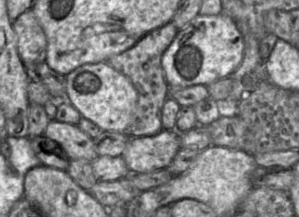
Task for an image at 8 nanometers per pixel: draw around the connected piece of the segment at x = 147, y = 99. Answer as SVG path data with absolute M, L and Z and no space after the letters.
M172 22L154 29L143 36L131 48L111 56L106 62L127 76L137 90L137 109L134 120L128 127L130 137L151 136L163 129L161 123L162 108L168 95L168 83L162 68L161 58L175 38L178 29Z

